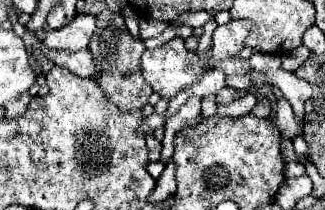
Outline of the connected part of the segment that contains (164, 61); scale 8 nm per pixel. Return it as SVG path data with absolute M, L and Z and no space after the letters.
M173 38L159 48L145 50L141 70L153 92L171 100L179 90L197 82L207 66L199 64L195 52L185 50L183 40Z

